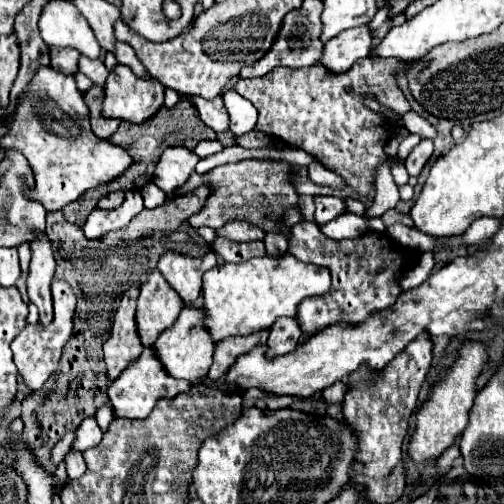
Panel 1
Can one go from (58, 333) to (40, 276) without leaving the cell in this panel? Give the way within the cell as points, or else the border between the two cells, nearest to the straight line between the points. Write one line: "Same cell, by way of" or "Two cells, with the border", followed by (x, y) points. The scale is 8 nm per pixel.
Two cells, with the border (39, 324), (48, 327), (51, 326), (52, 322), (54, 321), (51, 283), (53, 277), (55, 277)

